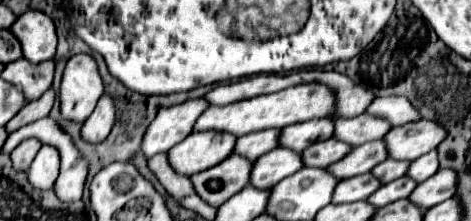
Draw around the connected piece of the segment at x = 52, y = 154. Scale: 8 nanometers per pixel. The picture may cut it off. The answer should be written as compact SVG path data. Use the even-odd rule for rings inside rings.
M43 146L27 170L27 180L37 190L49 190L59 172L59 152L51 146Z

